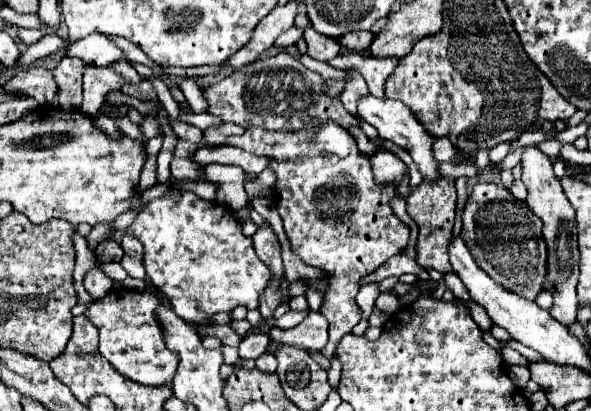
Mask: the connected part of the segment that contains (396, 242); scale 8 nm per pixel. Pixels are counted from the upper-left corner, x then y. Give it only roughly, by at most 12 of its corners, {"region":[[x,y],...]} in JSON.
{"region":[[337,123],[251,127],[293,251],[329,271],[331,359],[409,227]]}

